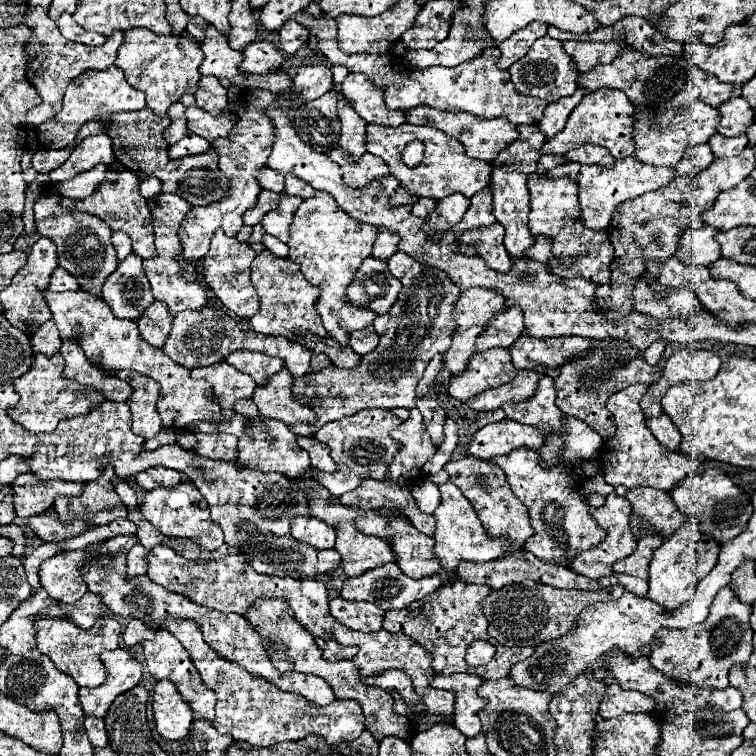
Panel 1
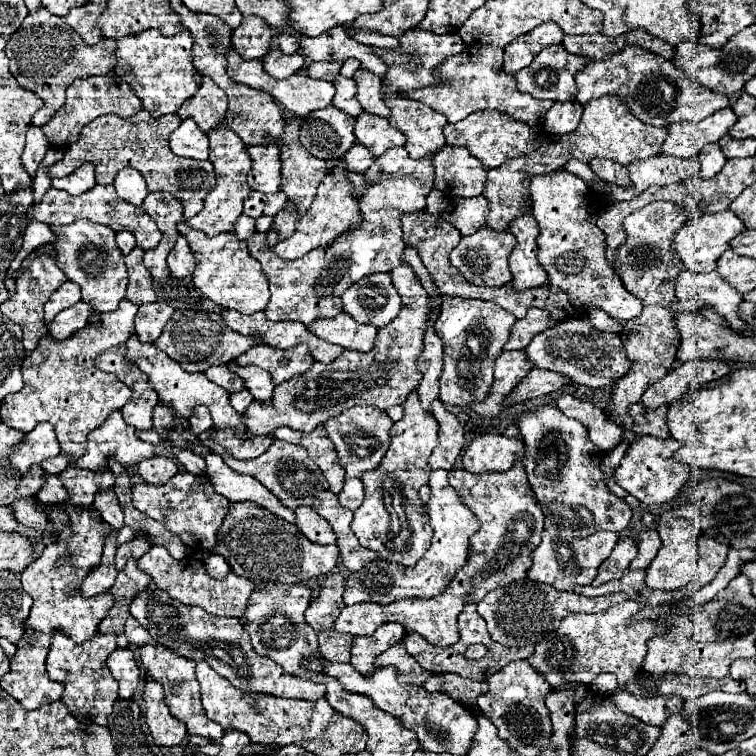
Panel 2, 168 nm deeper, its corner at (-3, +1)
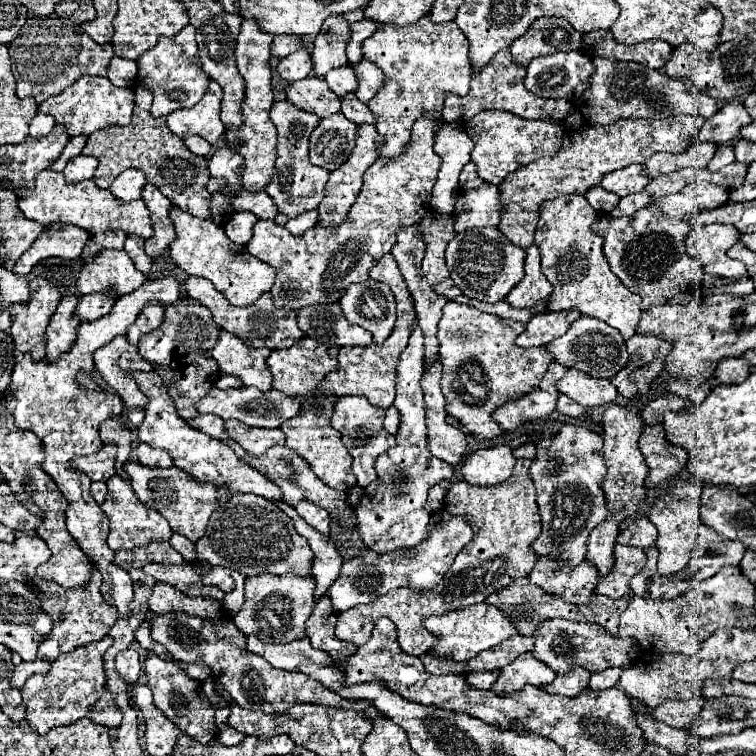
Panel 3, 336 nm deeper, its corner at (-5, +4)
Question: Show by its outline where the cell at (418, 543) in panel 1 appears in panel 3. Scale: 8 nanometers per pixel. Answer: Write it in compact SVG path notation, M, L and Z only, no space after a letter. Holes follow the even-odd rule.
M414 318L414 324L410 328L410 342L406 350L400 356L400 362L396 366L396 400L394 406L402 414L400 430L396 436L396 446L386 450L376 460L376 472L378 478L364 488L364 496L360 500L360 506L356 508L360 536L364 544L374 552L392 552L392 550L408 550L420 544L428 536L428 522L430 512L424 510L424 502L428 498L428 490L442 482L450 480L454 476L452 466L444 460L432 456L428 450L428 436L426 436L426 424L424 424L424 400L422 400L422 388L420 378L424 372L424 336L418 328L418 320Z

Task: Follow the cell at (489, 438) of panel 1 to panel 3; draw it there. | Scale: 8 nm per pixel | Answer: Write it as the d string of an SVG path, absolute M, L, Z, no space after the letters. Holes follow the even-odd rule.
M498 446L498 448L484 448L472 452L464 466L462 474L468 484L474 486L496 486L502 484L512 476L516 458L512 456L512 450L508 446Z

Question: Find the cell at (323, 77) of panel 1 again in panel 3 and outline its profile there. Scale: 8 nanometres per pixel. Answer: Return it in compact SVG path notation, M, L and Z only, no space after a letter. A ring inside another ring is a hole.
M342 14L330 16L324 24L320 34L314 40L312 62L318 76L326 76L330 70L346 66L346 44L350 40L350 24L346 24Z

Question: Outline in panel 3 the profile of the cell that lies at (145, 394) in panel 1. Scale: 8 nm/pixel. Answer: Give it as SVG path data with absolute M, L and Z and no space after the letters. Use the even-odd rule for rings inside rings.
M116 336L108 344L100 346L94 352L94 364L100 376L120 394L126 408L144 408L146 396L140 392L132 378L132 370L152 370L146 360L138 354L138 348L132 346L126 336Z

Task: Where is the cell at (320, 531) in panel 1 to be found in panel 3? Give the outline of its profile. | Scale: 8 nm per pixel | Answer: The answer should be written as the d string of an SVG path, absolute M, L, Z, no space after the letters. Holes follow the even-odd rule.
M302 500L302 502L298 502L296 512L298 512L312 528L316 528L318 532L330 534L330 522L332 522L332 518L330 518L330 514L328 514L324 508L318 508L318 506L316 506L314 502L310 502L310 500Z

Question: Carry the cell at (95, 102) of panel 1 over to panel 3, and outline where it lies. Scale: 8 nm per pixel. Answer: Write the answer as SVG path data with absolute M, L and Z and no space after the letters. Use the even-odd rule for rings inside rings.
M82 76L82 80L76 80L70 88L66 88L58 96L44 100L38 110L42 114L54 116L54 120L58 124L66 126L70 136L80 136L80 134L90 136L98 128L130 124L132 108L134 108L134 92L130 88L118 88L118 86L110 84L108 78Z

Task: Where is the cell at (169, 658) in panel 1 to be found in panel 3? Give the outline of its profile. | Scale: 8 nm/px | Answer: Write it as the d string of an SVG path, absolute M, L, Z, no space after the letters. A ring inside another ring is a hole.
M150 656L144 664L144 670L146 670L146 678L148 678L148 686L154 694L154 704L156 708L166 714L166 718L170 722L174 722L186 736L198 740L200 744L208 744L214 736L216 736L216 724L214 724L214 708L212 704L206 700L206 694L202 692L202 686L188 678L176 662L166 662L166 660L160 660L158 656Z

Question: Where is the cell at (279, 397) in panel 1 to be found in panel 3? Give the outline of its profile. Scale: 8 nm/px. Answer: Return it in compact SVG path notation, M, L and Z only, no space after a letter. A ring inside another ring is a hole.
M224 330L220 332L214 348L206 350L206 358L216 360L224 374L234 374L242 378L246 386L254 386L262 392L272 388L272 376L266 366L268 356L268 348L250 348L240 338Z

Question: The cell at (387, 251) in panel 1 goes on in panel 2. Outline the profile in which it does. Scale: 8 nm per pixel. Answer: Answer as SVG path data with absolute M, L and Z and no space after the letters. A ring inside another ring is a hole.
M392 147L384 155L376 157L376 161L372 163L372 167L366 171L364 177L376 181L376 185L368 187L360 199L360 211L364 221L362 225L354 227L352 231L336 239L336 243L312 249L308 255L300 259L286 261L280 259L264 243L266 241L264 233L256 231L256 235L252 235L252 239L246 241L250 255L260 261L262 271L270 283L270 301L264 307L264 313L270 321L292 319L308 326L316 319L332 317L332 307L336 307L336 313L342 313L340 295L350 285L354 285L364 275L372 275L378 271L388 273L402 263L406 245L402 241L400 215L420 211L426 207L426 197L432 191L432 179L434 179L432 155L412 159L404 151L404 147Z

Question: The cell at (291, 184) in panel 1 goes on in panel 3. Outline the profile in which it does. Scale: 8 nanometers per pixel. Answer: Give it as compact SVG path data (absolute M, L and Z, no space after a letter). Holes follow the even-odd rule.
M288 100L274 102L270 108L270 120L278 130L278 146L276 146L276 174L270 184L264 188L266 194L274 200L280 214L288 218L296 218L302 212L318 208L324 196L324 184L328 180L328 172L324 168L312 166L309 158L309 140L312 130L318 126L320 118L312 112L304 112L290 104Z

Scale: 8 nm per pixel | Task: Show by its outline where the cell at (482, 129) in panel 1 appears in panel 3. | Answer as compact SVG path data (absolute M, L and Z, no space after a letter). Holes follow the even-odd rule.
M486 110L476 114L472 120L466 122L466 132L474 142L472 150L472 162L478 166L478 176L484 182L500 184L510 172L516 172L518 168L542 158L542 156L554 156L562 144L562 136L566 128L562 124L552 124L544 120L524 120L504 110Z

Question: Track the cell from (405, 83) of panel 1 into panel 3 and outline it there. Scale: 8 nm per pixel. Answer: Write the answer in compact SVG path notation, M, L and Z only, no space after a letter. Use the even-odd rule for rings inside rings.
M508 48L500 50L482 72L472 74L472 86L464 98L456 96L456 94L446 96L444 122L466 124L472 116L476 116L478 112L484 112L484 110L506 110L506 112L516 114L524 120L546 120L546 122L566 120L566 112L570 112L570 108L574 108L574 106L568 100L546 100L546 98L532 96L524 88L524 76L526 76L526 68L518 66L512 60L510 50Z

